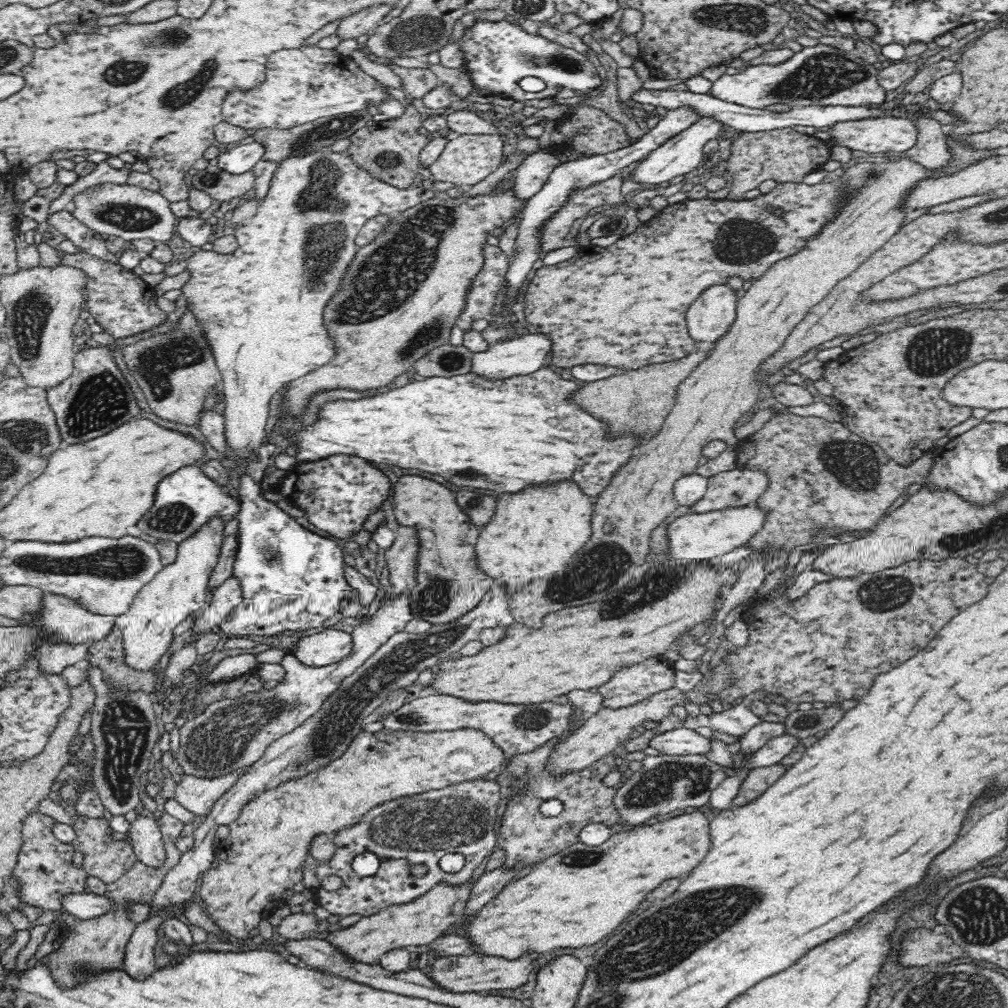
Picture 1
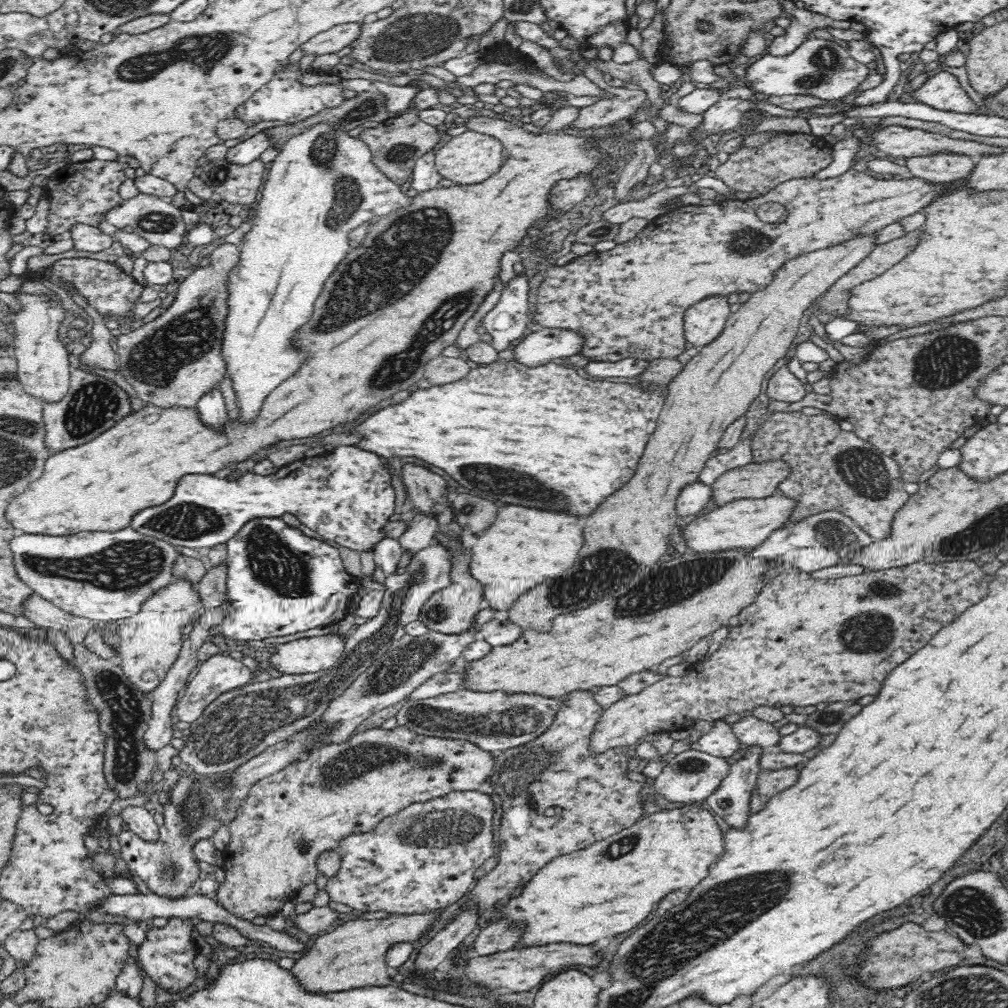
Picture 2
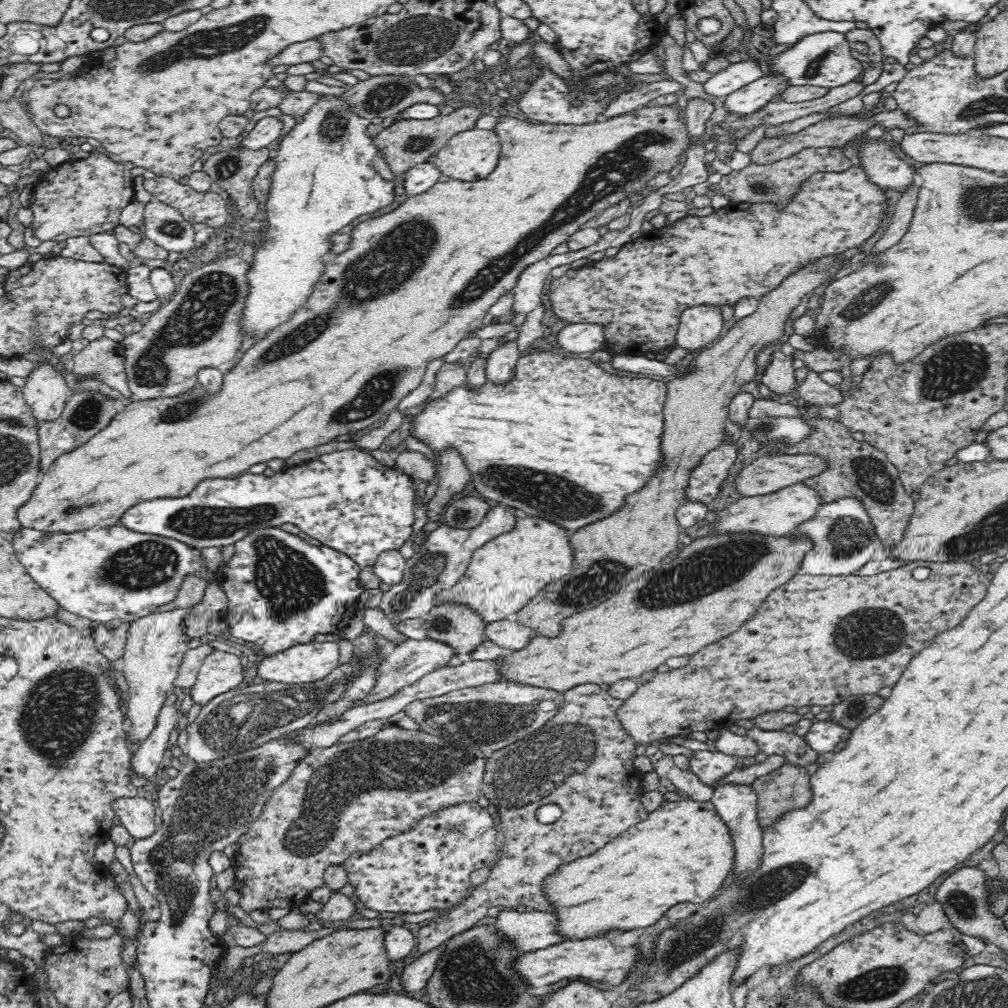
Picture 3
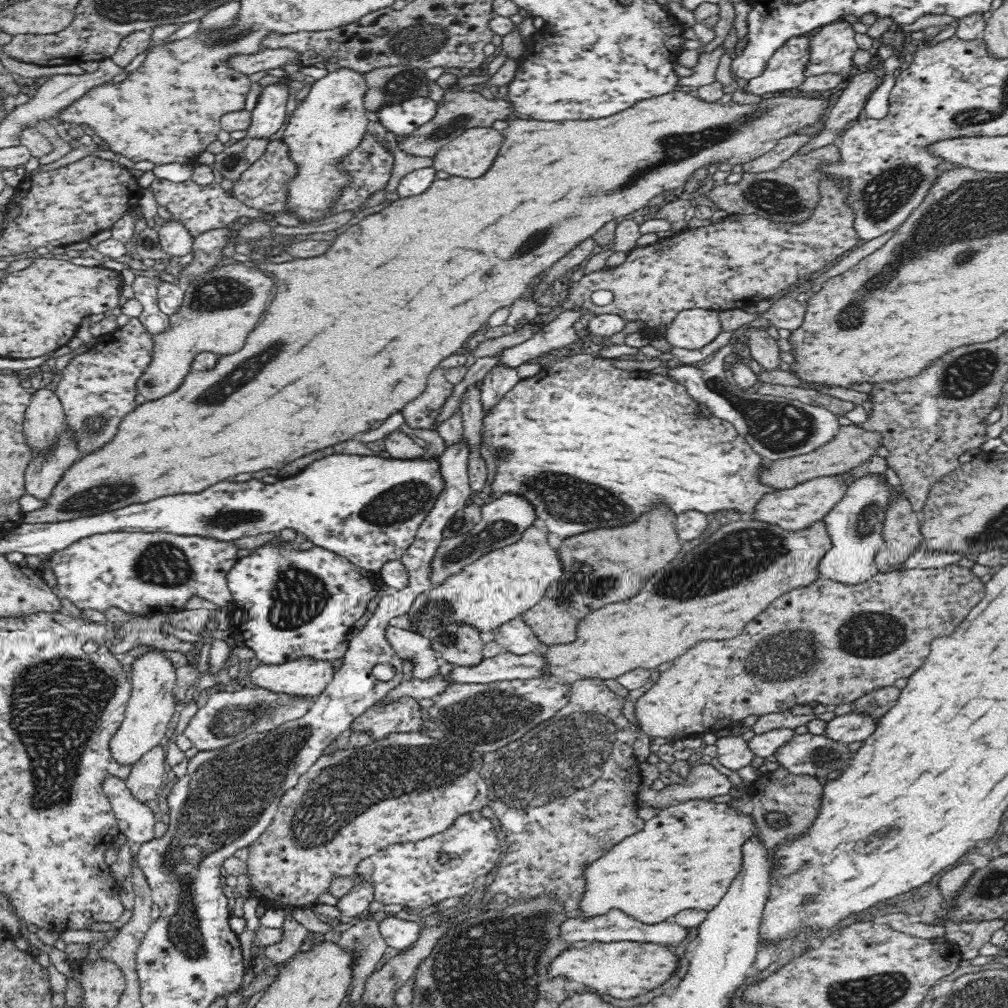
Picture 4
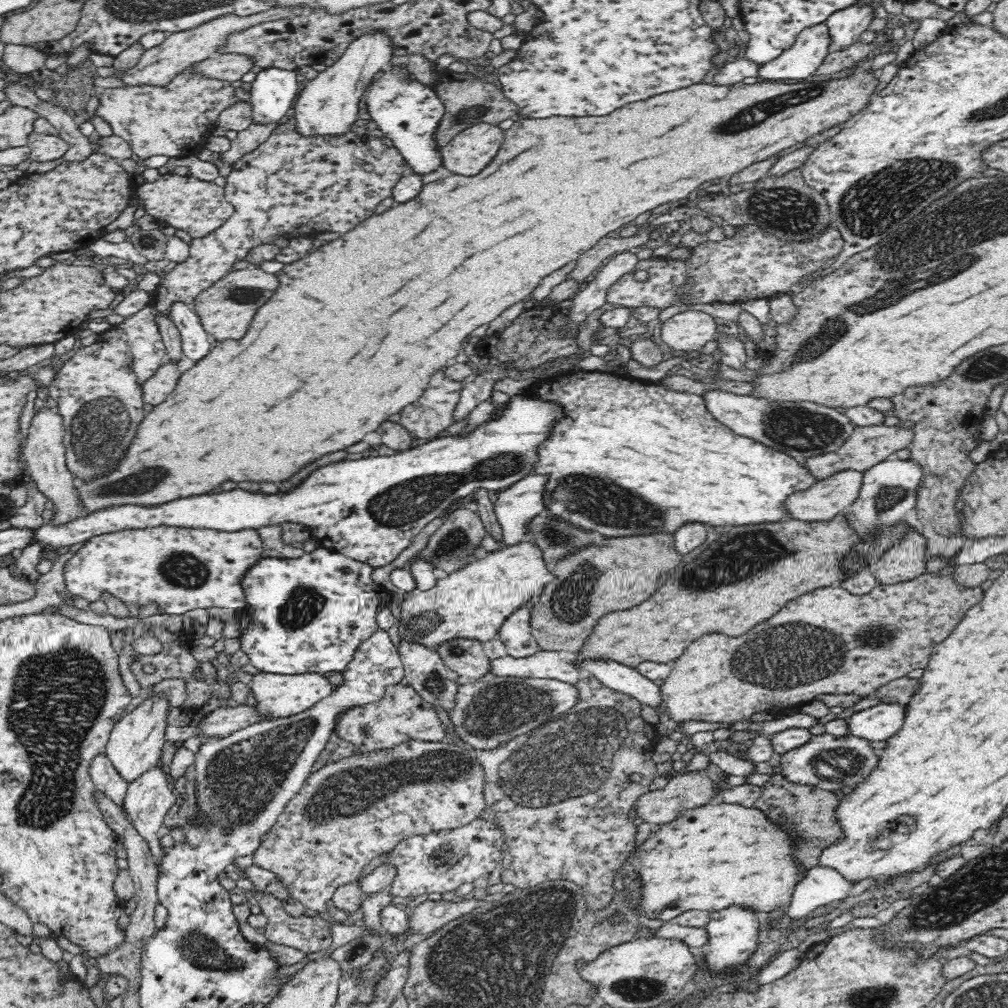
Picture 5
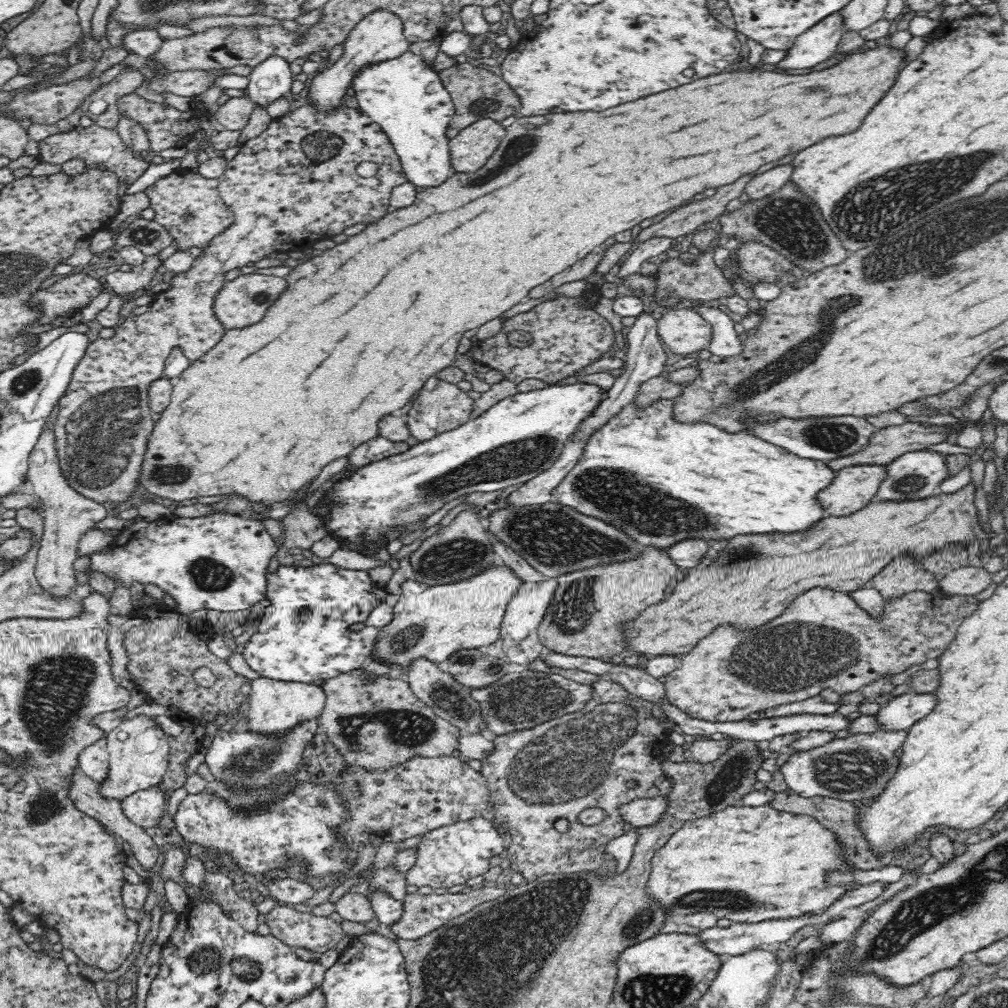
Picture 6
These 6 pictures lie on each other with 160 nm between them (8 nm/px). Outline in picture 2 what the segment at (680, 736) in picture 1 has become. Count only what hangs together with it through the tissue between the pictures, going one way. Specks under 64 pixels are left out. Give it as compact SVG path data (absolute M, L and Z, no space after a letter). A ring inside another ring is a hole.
M720 720L713 723L709 732L703 734L695 742L690 742L689 749L728 758L736 750L740 750L740 743L736 735L730 731L730 725Z

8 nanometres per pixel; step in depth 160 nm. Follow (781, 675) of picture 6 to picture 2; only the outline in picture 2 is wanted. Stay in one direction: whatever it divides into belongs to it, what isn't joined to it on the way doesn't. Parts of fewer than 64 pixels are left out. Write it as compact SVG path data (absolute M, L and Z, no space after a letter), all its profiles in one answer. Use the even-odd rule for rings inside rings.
M916 561L914 564L909 564L905 567L887 568L886 570L862 572L854 576L845 576L837 579L818 579L814 580L810 577L810 573L802 572L794 567L785 568L777 577L772 579L763 586L763 589L756 594L752 604L748 604L746 608L739 613L736 621L730 625L730 633L721 642L718 650L709 658L702 659L693 663L685 672L684 676L672 677L666 675L658 682L647 686L638 694L632 696L623 696L622 700L614 702L614 704L603 709L602 716L596 724L594 730L590 734L588 747L590 751L597 755L603 753L606 749L616 747L627 747L631 744L636 744L638 740L642 740L646 734L654 734L654 732L668 732L671 730L682 730L694 724L694 720L708 720L710 723L720 721L726 714L746 714L757 706L770 706L778 702L788 704L788 706L812 706L818 702L846 702L855 700L863 696L874 696L878 694L878 690L882 688L882 680L888 676L888 672L894 670L899 664L908 660L918 649L924 648L930 639L947 624L954 621L958 616L961 616L970 606L978 604L989 591L989 582L986 581L986 574L982 571L982 567L977 565L976 561L954 561L945 563L927 563L924 561Z

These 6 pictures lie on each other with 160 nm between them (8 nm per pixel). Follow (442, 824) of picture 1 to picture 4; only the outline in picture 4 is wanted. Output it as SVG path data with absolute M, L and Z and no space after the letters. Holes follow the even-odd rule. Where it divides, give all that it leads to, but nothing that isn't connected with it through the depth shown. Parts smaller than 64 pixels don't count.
M479 811L466 812L458 816L458 819L446 831L435 836L414 843L389 844L382 851L356 864L354 874L358 875L362 882L372 884L374 900L384 905L400 904L402 907L408 906L412 910L420 911L449 898L466 899L475 885L476 878L482 874L491 876L499 862L501 846L496 833L492 822L480 815Z

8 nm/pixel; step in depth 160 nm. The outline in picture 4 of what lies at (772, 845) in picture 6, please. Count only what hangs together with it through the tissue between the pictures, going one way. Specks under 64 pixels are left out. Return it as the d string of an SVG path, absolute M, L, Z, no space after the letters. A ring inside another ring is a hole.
M694 798L670 805L646 820L643 830L618 842L600 860L594 860L594 864L588 865L590 868L586 868L586 889L582 894L582 904L578 900L582 916L578 917L592 918L606 914L610 908L616 908L644 924L656 924L684 908L712 910L722 900L724 892L728 892L734 876L740 872L740 846L756 832L750 813L740 815L738 809L732 809L726 803Z

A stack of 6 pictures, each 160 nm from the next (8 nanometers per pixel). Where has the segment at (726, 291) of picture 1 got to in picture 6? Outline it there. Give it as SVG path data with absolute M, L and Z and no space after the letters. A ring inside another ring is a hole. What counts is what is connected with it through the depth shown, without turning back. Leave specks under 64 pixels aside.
M694 308L666 311L657 320L657 333L661 343L678 356L707 349L713 335L710 323Z

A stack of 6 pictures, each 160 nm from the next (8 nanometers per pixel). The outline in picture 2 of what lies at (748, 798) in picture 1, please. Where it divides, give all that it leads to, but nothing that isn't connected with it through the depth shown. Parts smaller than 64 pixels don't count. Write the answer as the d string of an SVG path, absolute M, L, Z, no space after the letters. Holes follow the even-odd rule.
M795 767L781 768L778 770L760 769L754 790L750 796L751 812L762 810L764 804L784 788L796 784L798 780L798 770Z

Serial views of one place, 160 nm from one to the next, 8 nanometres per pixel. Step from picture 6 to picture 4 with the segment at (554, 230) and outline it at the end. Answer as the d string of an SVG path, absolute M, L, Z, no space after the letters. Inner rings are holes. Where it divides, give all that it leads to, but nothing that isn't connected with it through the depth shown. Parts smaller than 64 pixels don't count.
M676 90L676 92L672 91L662 96L642 100L634 104L632 108L628 108L626 112L618 112L618 116L610 116L602 120L566 120L562 124L528 119L515 119L508 122L508 126L501 130L504 142L502 142L500 154L496 162L492 164L492 168L482 178L468 180L468 178L450 175L446 179L436 179L424 194L398 199L380 212L350 226L331 241L326 254L312 258L295 258L283 263L265 264L264 268L272 272L274 279L274 297L270 299L265 313L260 318L262 322L259 320L258 326L250 332L246 346L236 354L221 356L214 370L188 374L180 388L172 394L159 398L159 400L140 404L134 408L133 412L122 416L114 440L74 460L68 470L65 470L58 484L52 488L50 496L44 498L43 505L34 511L24 513L22 522L30 524L62 522L85 516L96 516L102 512L112 512L128 504L140 504L140 502L154 500L158 496L170 496L170 494L182 494L182 492L202 492L216 482L226 480L228 476L236 476L242 472L258 472L264 468L280 470L288 462L304 454L350 440L354 434L368 430L374 422L386 420L390 414L402 410L404 404L418 398L426 388L428 374L432 372L434 366L438 366L438 362L442 362L444 358L449 358L452 354L459 353L474 332L480 330L483 324L488 323L488 318L493 312L502 306L510 307L516 298L520 298L526 292L534 276L538 276L542 270L548 270L566 252L570 252L570 248L574 248L578 242L593 236L594 232L602 228L606 222L610 222L612 218L624 218L644 208L648 200L662 194L664 190L680 188L690 178L690 174L700 166L714 164L718 160L724 160L724 163L732 165L744 164L748 160L754 160L770 152L781 138L794 135L802 128L812 126L820 116L823 117L824 110L829 108L828 102L831 102L828 98L806 98L784 96L784 94L780 96L768 93L763 96L758 106L740 106L740 104L720 106L720 104L706 104L692 93ZM332 338L334 338L334 344L328 344ZM266 354L270 354L268 362L264 360ZM316 354L318 354L318 360L312 360ZM250 360L254 362L250 364ZM228 388L232 388L232 392L226 398L220 398L214 402L214 398L228 392ZM212 426L216 426L216 430L210 430ZM246 456L254 456L254 458L246 458ZM212 458L220 458L222 464L206 464L206 462L218 462ZM212 466L218 466L218 468L212 468ZM204 470L220 470L220 472L204 472Z

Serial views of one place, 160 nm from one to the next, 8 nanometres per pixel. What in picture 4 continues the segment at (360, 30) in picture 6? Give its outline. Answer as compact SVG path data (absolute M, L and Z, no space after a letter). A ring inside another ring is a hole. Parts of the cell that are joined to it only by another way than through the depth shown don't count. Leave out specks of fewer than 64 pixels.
M341 68L340 70L328 73L314 84L311 84L307 98L300 103L300 106L292 114L289 123L284 130L283 141L288 145L288 157L296 163L298 172L290 178L288 192L284 198L284 212L295 214L301 223L318 222L324 220L336 212L333 212L335 202L339 199L341 192L350 185L353 185L353 178L349 170L343 168L341 158L348 156L366 136L368 117L364 108L364 96L367 81L364 74L354 69Z

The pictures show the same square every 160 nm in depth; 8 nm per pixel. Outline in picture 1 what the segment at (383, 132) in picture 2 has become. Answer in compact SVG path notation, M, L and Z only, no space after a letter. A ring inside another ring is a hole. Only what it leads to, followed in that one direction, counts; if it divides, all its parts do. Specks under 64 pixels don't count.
M395 63L389 64L391 69L403 80L403 92L407 100L411 97L422 98L427 92L440 85L434 72L428 68L404 68ZM410 104L405 108L404 114L395 120L376 121L372 126L365 125L356 129L348 138L350 146L342 153L350 155L354 165L358 169L366 169L372 177L396 188L410 188L419 174L420 153L429 144L426 137L416 131L418 126L422 126L422 121L420 112Z

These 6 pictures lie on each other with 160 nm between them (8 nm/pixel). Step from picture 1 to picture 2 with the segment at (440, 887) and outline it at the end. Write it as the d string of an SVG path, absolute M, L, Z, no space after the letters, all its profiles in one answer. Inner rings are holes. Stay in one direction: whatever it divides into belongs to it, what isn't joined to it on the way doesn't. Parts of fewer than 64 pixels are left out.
M434 908L428 912L393 914L381 919L351 919L342 925L331 927L327 933L315 940L308 954L304 954L291 968L302 986L310 992L342 992L360 986L388 986L390 968L386 965L388 949L398 943L413 943L428 934L445 908Z

